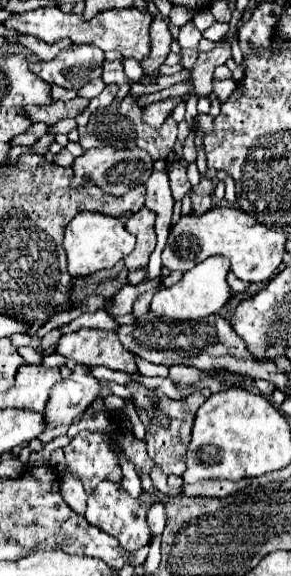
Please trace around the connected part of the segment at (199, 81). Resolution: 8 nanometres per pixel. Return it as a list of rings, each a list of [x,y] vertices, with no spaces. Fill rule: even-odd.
[[[218,41],[216,49],[210,53],[200,53],[196,65],[192,67],[192,89],[186,93],[182,99],[188,101],[190,95],[196,97],[206,97],[212,91],[212,79],[214,79],[214,69],[218,65],[224,65],[232,57],[230,53],[230,43],[228,41]]]

